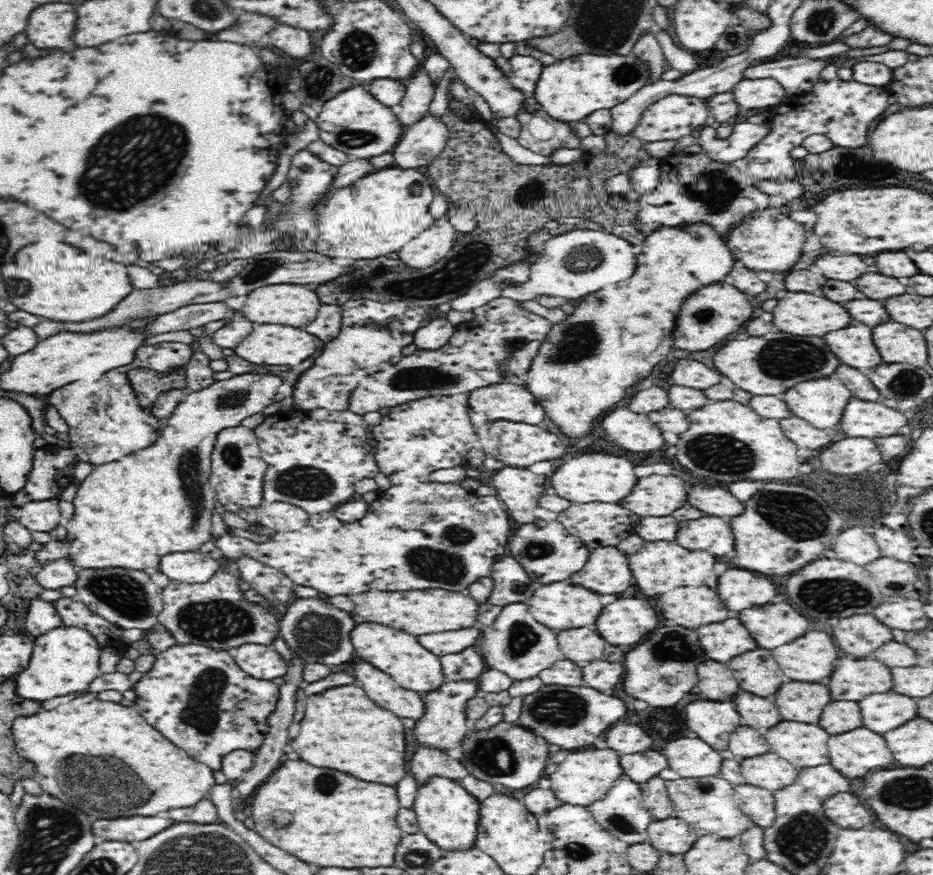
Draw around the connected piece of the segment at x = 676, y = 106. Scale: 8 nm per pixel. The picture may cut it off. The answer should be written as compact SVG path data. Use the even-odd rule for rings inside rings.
M670 94L661 100L650 104L640 115L636 126L631 130L631 135L643 142L662 142L662 140L678 141L682 136L697 134L708 120L709 111L706 100L685 94Z

